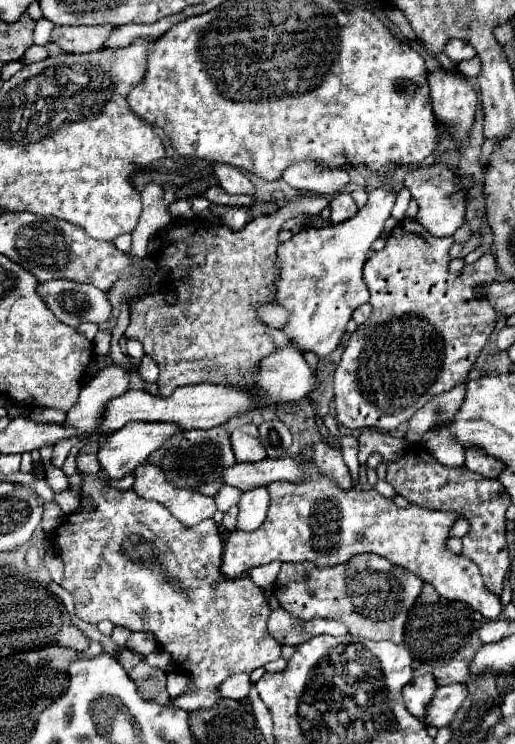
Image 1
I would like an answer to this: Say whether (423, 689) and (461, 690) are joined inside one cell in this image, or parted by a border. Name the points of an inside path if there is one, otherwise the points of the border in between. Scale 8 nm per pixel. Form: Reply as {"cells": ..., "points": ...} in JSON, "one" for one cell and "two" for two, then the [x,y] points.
{"cells":"two","points":[[428,724],[428,706],[431,706],[433,695],[436,693],[436,690],[439,689],[439,686]]}

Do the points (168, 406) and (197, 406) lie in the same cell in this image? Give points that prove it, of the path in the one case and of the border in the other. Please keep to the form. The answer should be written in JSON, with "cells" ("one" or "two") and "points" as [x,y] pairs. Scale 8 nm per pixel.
{"cells":"one","points":[[184,410]]}

